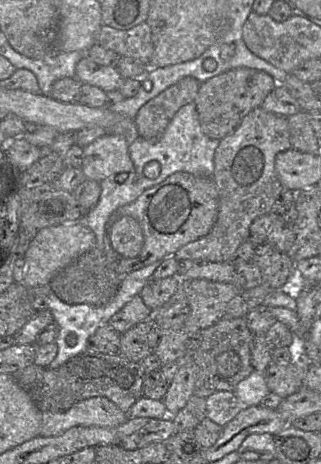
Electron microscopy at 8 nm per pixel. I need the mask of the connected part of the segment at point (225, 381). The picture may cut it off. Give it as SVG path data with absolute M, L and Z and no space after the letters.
M245 317L222 318L214 325L193 333L190 337L188 357L195 364L194 394L207 398L217 391L234 392L237 384L254 371L251 363L253 337Z

